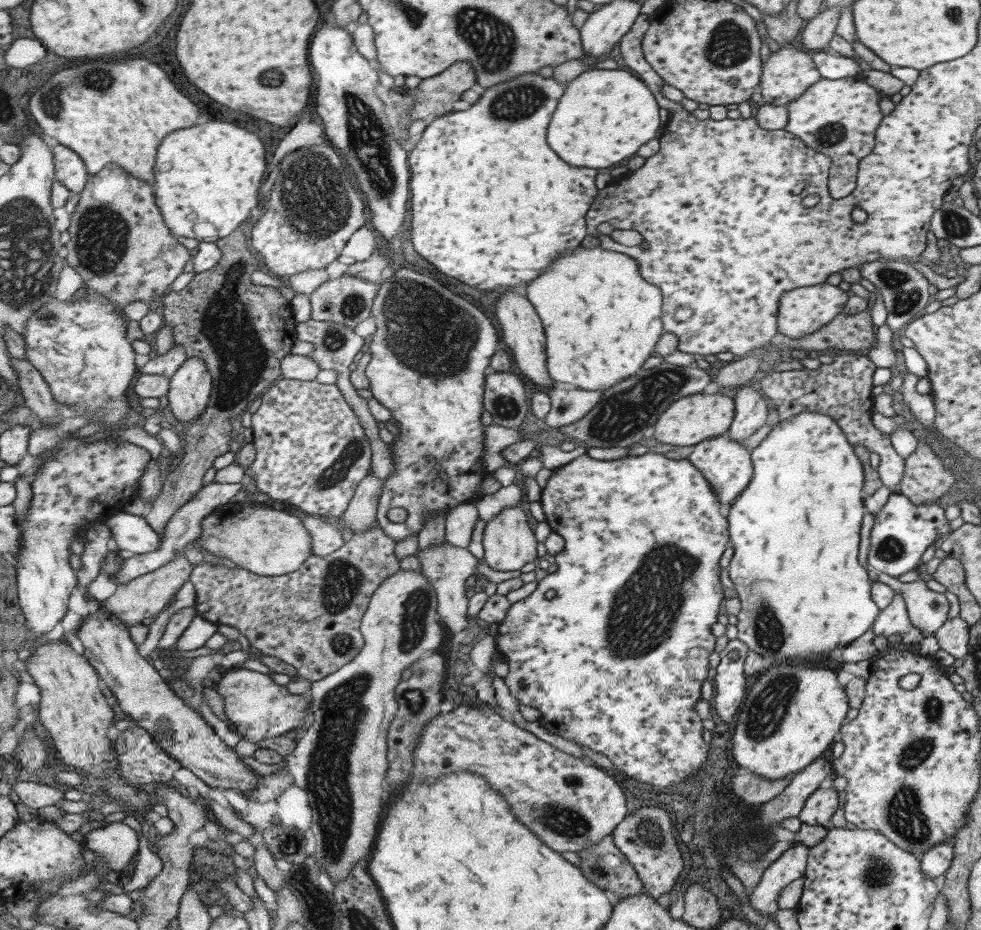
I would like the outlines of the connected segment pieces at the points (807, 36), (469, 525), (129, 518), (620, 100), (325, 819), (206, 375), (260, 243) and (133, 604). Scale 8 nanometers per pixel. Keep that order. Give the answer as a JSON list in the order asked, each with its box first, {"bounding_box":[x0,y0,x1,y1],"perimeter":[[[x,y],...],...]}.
[{"bounding_box":[799,6,840,54],"perimeter":[[[830,6],[809,19],[801,32],[799,49],[810,54],[823,50],[835,34],[840,10],[839,6]]]},{"bounding_box":[444,502,477,548],"perimeter":[[[471,502],[455,506],[445,513],[444,540],[453,546],[466,548],[477,522],[477,510]]]},{"bounding_box":[107,513,162,555],"perimeter":[[[119,513],[107,521],[112,530],[115,545],[125,555],[147,554],[162,547],[160,534],[143,516]]]},{"bounding_box":[547,69,659,168],"perimeter":[[[587,69],[566,84],[547,126],[549,148],[579,168],[611,168],[651,140],[659,128],[658,105],[647,85],[627,69]]]},{"bounding_box":[284,571,445,880],"perimeter":[[[401,571],[393,573],[391,577],[385,578],[385,581],[375,589],[375,592],[371,595],[368,602],[366,612],[360,621],[360,634],[363,638],[363,646],[359,653],[351,662],[340,666],[334,673],[328,674],[319,680],[313,681],[307,691],[310,698],[309,714],[310,722],[304,731],[298,736],[296,745],[290,754],[285,755],[284,762],[286,762],[285,769],[292,777],[294,785],[305,790],[309,808],[311,808],[311,822],[309,830],[315,838],[315,853],[312,855],[314,861],[320,870],[324,870],[324,874],[331,880],[342,880],[350,874],[350,870],[354,864],[360,861],[365,861],[368,856],[372,845],[374,844],[374,837],[377,833],[377,820],[379,820],[379,814],[381,814],[381,794],[383,794],[383,788],[381,788],[381,782],[383,782],[383,776],[385,776],[385,770],[387,770],[386,759],[386,734],[388,726],[393,720],[393,714],[397,710],[397,703],[394,699],[395,685],[401,681],[400,674],[404,668],[408,666],[423,652],[432,652],[439,647],[439,643],[443,642],[445,638],[443,636],[443,630],[437,618],[437,600],[433,587],[427,583],[427,578],[423,577],[421,572],[417,571]]]},{"bounding_box":[168,356,212,425],"perimeter":[[[198,356],[188,358],[171,379],[168,399],[174,416],[184,425],[196,422],[212,392],[210,372]]]},{"bounding_box":[251,148,365,280],"perimeter":[[[313,148],[297,150],[281,162],[273,190],[269,194],[267,210],[257,215],[251,227],[251,245],[255,246],[255,252],[259,253],[264,268],[281,280],[286,280],[287,276],[289,278],[298,272],[325,268],[340,255],[347,238],[365,222],[361,198],[353,188],[339,154],[331,148],[331,156],[321,158],[311,150]]]},{"bounding_box":[101,550,195,627],"perimeter":[[[182,550],[173,562],[163,565],[163,568],[158,568],[157,571],[118,586],[114,594],[101,604],[103,604],[103,607],[107,611],[111,611],[115,617],[121,619],[129,627],[141,625],[145,621],[145,618],[153,618],[153,616],[157,618],[157,616],[161,615],[161,612],[165,611],[173,603],[175,595],[190,580],[194,570],[195,568],[185,558]]]}]

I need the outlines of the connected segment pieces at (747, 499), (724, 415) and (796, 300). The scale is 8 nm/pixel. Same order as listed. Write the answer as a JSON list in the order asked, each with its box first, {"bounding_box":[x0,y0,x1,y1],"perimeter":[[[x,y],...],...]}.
[{"bounding_box":[725,412,880,664],"perimeter":[[[800,412],[787,420],[780,420],[759,445],[754,449],[749,449],[749,453],[752,462],[750,483],[731,503],[727,516],[725,516],[728,522],[728,536],[733,544],[732,559],[726,570],[740,603],[739,613],[735,616],[737,618],[735,625],[737,640],[749,648],[751,652],[757,652],[759,656],[763,656],[763,660],[769,660],[769,662],[779,662],[779,660],[787,658],[787,660],[805,660],[805,662],[823,664],[823,660],[819,660],[819,658],[827,654],[827,660],[825,660],[827,663],[831,650],[838,646],[847,646],[855,639],[859,639],[859,636],[869,630],[880,612],[870,598],[872,582],[867,576],[867,570],[861,567],[857,561],[859,527],[861,516],[865,513],[862,501],[863,473],[861,463],[855,456],[853,447],[847,442],[833,419],[818,412]]]},{"bounding_box":[653,390,734,446],"perimeter":[[[711,390],[690,394],[672,402],[653,425],[656,442],[673,446],[693,446],[712,436],[725,435],[734,415],[734,400]]]},{"bounding_box":[777,282,847,338],"perimeter":[[[825,282],[786,290],[779,297],[777,330],[789,338],[801,338],[806,334],[811,334],[831,322],[841,312],[847,298],[844,286],[833,286]]]}]

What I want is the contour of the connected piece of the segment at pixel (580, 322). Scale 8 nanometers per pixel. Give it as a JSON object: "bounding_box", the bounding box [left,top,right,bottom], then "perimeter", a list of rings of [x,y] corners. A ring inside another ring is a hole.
{"bounding_box":[525,246,663,390],"perimeter":[[[586,246],[566,250],[551,262],[542,276],[525,285],[525,296],[541,321],[546,338],[547,376],[555,385],[597,390],[613,386],[635,375],[651,356],[663,333],[660,314],[662,296],[659,288],[640,277],[636,260],[626,254]]]}

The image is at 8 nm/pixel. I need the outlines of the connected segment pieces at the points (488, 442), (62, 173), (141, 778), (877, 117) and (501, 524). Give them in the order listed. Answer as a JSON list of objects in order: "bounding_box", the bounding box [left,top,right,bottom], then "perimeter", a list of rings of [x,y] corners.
[{"bounding_box":[481,423,521,473],"perimeter":[[[491,423],[485,427],[484,433],[484,453],[481,461],[484,470],[491,473],[500,466],[511,466],[501,457],[501,450],[509,444],[521,442],[521,430],[509,429]]]},{"bounding_box":[53,144,91,195],"perimeter":[[[61,144],[53,148],[53,155],[56,178],[67,186],[73,194],[81,195],[89,176],[91,176],[83,158],[77,152]]]},{"bounding_box":[114,722,182,785],"perimeter":[[[131,722],[130,726],[120,733],[114,733],[114,745],[118,752],[120,768],[118,771],[130,783],[143,785],[152,782],[169,782],[173,780],[173,774],[181,768],[182,764],[175,760],[161,745],[157,744],[151,733],[139,727],[139,724]]]},{"bounding_box":[783,75,883,198],"perimeter":[[[859,75],[839,80],[820,77],[803,95],[786,105],[787,123],[783,130],[830,160],[827,183],[831,198],[847,196],[856,185],[857,164],[871,154],[875,128],[883,118],[878,107],[880,98],[881,95]]]},{"bounding_box":[482,506,536,571],"perimeter":[[[519,506],[502,508],[499,513],[491,517],[491,521],[484,526],[482,536],[483,560],[484,563],[495,571],[519,571],[519,568],[527,562],[536,558],[533,532],[529,528],[525,513]]]}]

